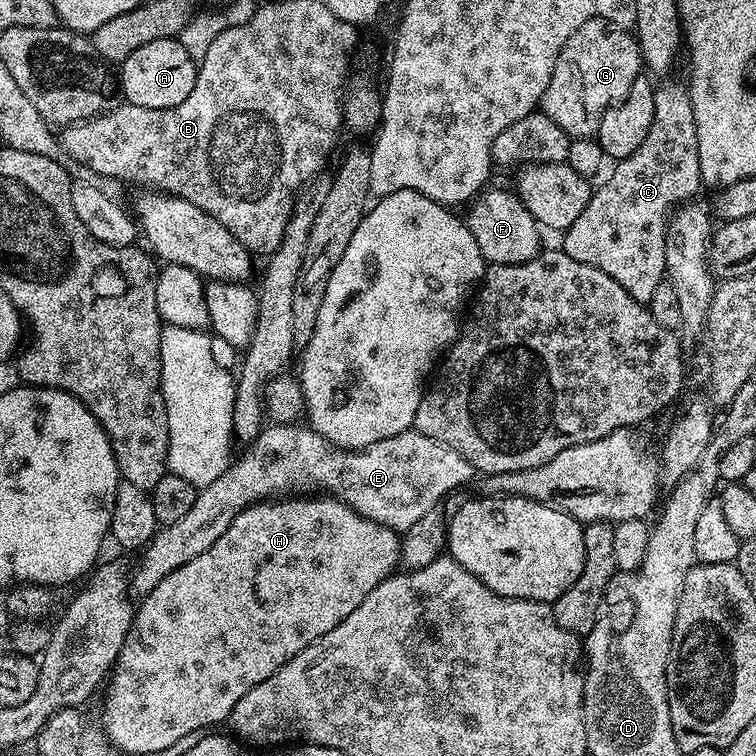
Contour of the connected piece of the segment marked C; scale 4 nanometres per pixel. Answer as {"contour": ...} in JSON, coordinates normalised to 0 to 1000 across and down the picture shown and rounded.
{"contour":[[[878,111],[868,116],[865,161],[860,161],[860,172],[849,193],[844,193],[844,198],[839,198],[839,204],[825,212],[813,213],[815,224],[798,234],[799,245],[784,253],[780,267],[775,267],[775,278],[770,278],[770,283],[765,283],[755,299],[743,307],[743,332],[765,347],[775,347],[775,352],[796,357],[796,362],[807,362],[807,368],[812,368],[812,373],[817,373],[817,378],[823,378],[823,384],[833,389],[833,394],[851,403],[856,403],[857,397],[865,394],[865,384],[870,384],[870,378],[881,369],[878,353],[885,286],[896,272],[914,266],[919,261],[915,258],[929,249],[918,146],[909,115],[899,111]]]}

